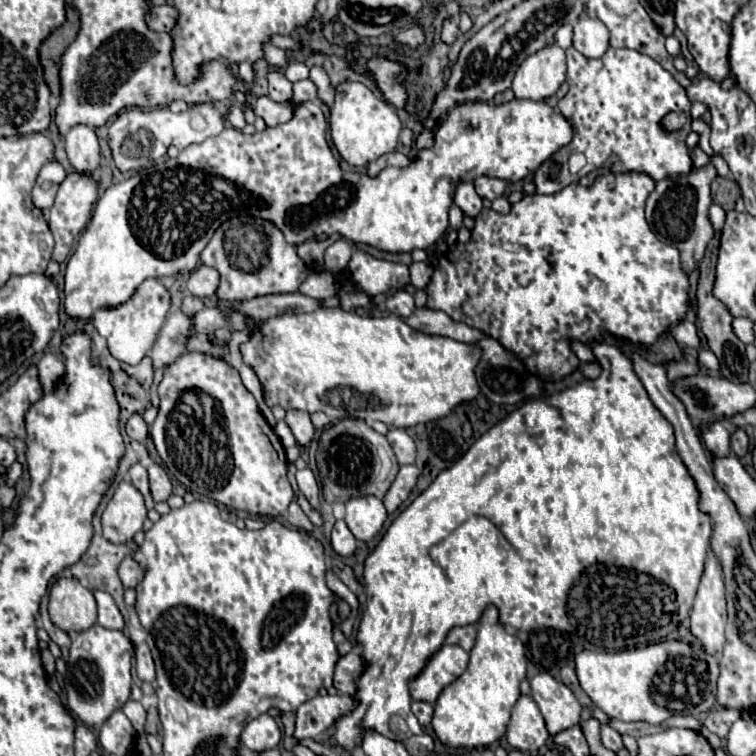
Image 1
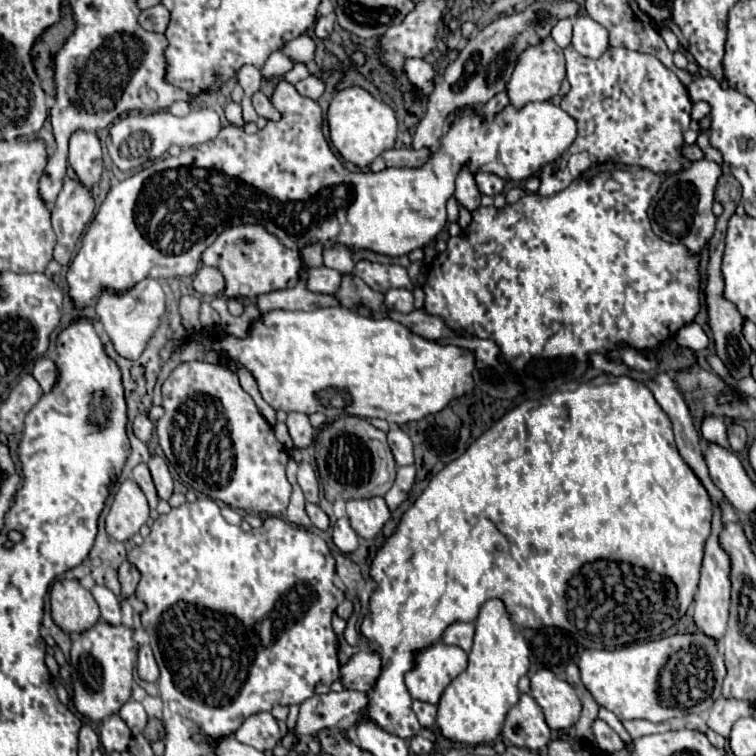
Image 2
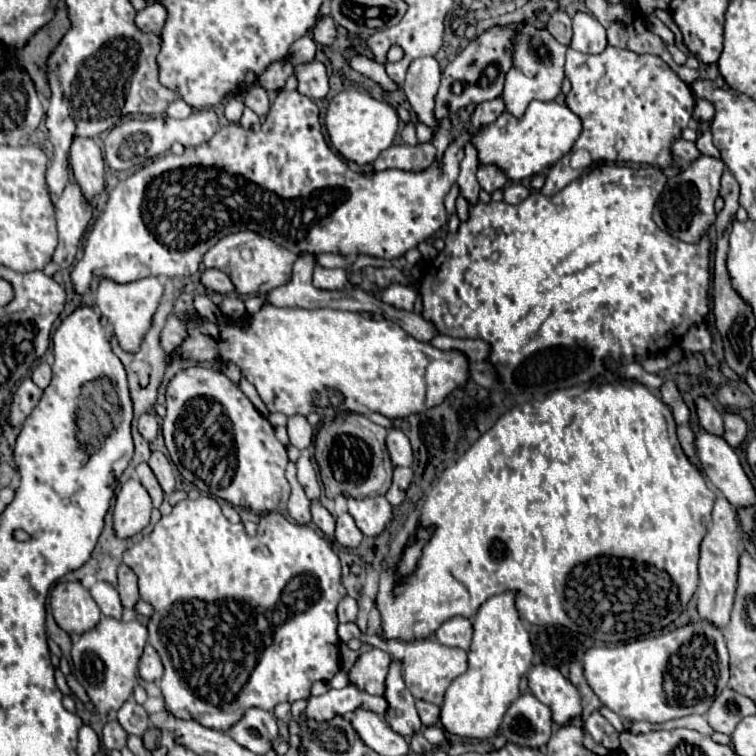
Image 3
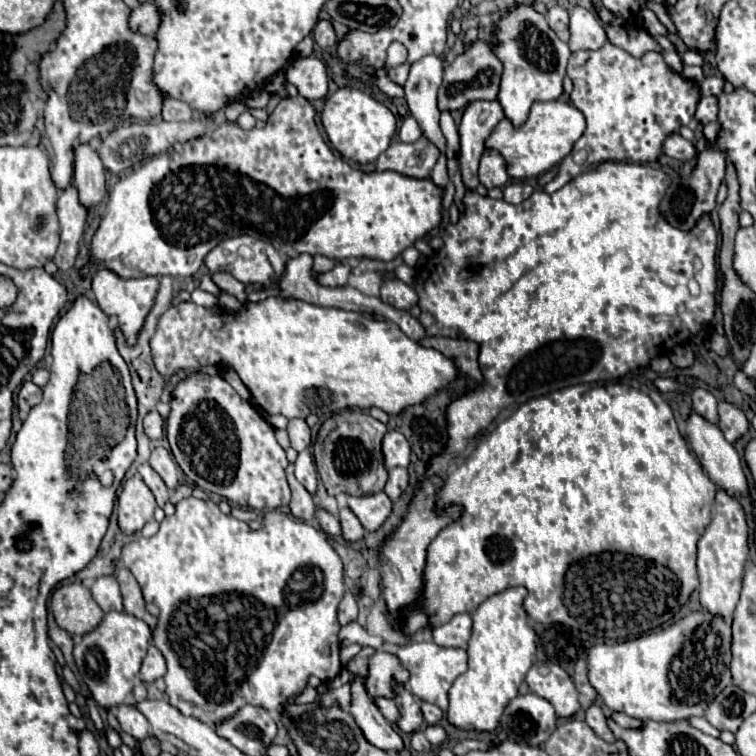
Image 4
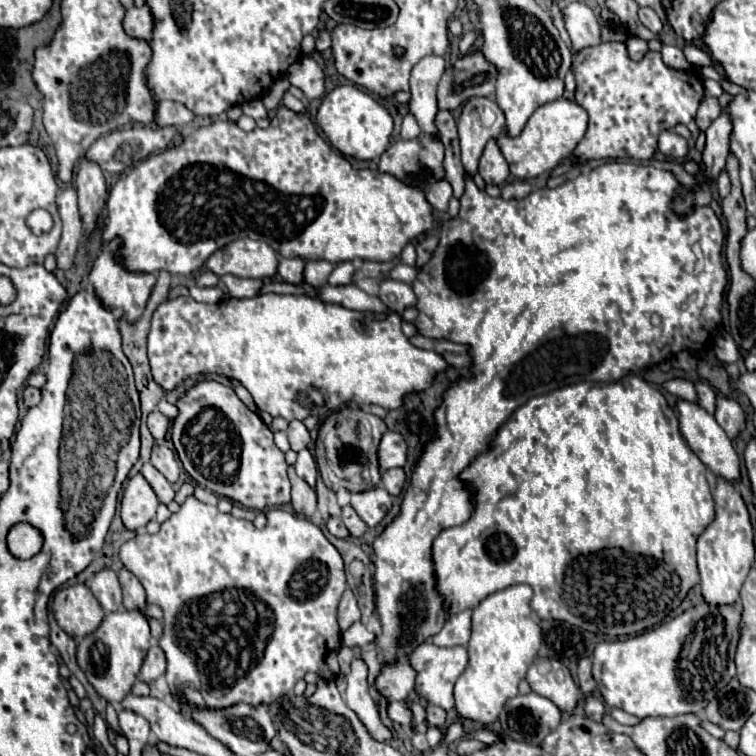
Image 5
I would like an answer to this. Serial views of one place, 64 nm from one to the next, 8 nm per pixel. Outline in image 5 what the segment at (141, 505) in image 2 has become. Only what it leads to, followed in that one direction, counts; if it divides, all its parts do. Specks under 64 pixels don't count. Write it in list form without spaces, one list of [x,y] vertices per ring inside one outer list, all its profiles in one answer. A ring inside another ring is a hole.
[[[136,474],[128,480],[124,490],[120,508],[122,508],[122,522],[130,530],[138,530],[146,526],[152,518],[156,518],[156,508],[160,500],[148,480],[142,474]]]

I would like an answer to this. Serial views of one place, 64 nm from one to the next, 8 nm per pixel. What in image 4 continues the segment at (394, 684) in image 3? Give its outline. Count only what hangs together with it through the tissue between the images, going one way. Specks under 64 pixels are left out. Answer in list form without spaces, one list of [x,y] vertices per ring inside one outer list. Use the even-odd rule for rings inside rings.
[[[396,686],[396,692],[398,692],[396,704],[398,704],[400,714],[402,714],[402,718],[398,720],[398,728],[400,728],[402,732],[406,732],[406,734],[420,730],[420,726],[422,726],[422,722],[424,722],[420,704],[414,700],[414,696],[412,696],[406,688]]]

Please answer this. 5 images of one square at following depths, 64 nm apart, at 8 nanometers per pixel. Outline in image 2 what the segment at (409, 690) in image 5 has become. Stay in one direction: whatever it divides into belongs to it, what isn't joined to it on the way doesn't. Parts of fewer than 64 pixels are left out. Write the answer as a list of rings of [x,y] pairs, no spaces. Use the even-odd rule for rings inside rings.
[[[366,650],[352,656],[352,660],[340,668],[342,684],[348,690],[370,692],[382,672],[382,658],[378,650]]]

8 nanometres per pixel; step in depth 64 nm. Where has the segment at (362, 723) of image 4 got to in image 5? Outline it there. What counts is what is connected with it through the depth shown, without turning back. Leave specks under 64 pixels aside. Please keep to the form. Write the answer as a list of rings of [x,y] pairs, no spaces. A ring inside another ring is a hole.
[[[356,656],[350,664],[350,672],[346,676],[346,690],[342,692],[342,698],[358,714],[358,718],[364,722],[364,726],[368,726],[368,732],[374,738],[388,740],[390,730],[380,720],[380,714],[378,714],[374,696],[370,694],[366,676],[368,676],[368,666],[362,660],[362,656]]]

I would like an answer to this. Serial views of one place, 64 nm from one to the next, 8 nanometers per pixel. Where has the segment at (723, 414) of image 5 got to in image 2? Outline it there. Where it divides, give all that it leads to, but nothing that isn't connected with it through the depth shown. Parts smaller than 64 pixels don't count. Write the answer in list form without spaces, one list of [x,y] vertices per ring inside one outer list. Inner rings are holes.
[[[730,424],[730,428],[728,428],[728,442],[730,442],[730,448],[734,450],[734,452],[740,452],[744,446],[746,446],[746,440],[748,440],[748,436],[746,436],[746,430],[744,430],[744,426],[742,424]]]

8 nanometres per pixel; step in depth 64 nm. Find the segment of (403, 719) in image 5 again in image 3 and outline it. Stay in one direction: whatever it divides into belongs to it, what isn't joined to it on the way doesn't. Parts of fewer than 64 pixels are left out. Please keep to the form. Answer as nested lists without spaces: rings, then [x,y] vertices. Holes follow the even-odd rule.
[[[348,684],[342,690],[330,688],[322,696],[310,696],[310,702],[304,708],[304,714],[316,720],[328,720],[328,718],[334,718],[336,714],[350,714],[360,706],[366,710],[374,710],[378,714],[388,712],[388,702],[384,700],[384,696],[364,694],[356,690],[356,686]]]

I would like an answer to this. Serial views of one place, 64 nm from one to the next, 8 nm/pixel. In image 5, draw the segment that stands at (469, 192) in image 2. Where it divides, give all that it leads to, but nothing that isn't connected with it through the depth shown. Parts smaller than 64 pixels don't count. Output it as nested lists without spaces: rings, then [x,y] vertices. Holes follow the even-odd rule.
[[[470,98],[462,106],[458,134],[462,146],[462,164],[466,174],[474,176],[478,158],[486,142],[504,130],[504,112],[492,98]]]

